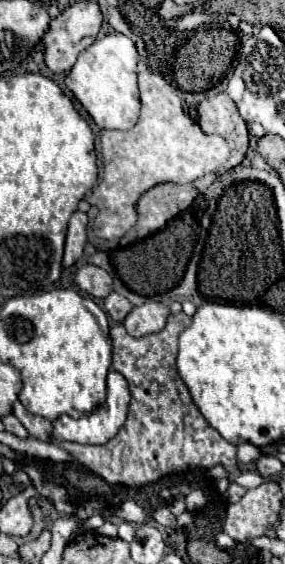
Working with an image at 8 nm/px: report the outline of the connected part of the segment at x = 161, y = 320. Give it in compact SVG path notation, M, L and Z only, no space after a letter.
M151 299L128 313L128 317L124 319L124 327L132 337L150 335L164 329L168 315L170 309L164 303Z

